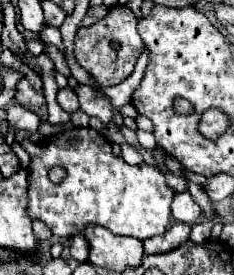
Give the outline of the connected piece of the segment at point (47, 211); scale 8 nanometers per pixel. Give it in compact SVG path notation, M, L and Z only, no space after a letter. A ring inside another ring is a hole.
M71 128L51 136L45 148L29 142L27 132L19 132L17 140L31 156L29 172L29 216L43 220L55 236L71 238L83 232L87 224L101 224L113 234L133 236L139 240L165 234L171 220L171 202L175 190L167 184L165 174L153 164L127 164L115 156L103 134L91 128ZM53 166L65 170L65 178L53 184L47 172Z

